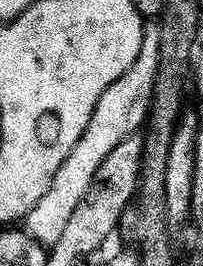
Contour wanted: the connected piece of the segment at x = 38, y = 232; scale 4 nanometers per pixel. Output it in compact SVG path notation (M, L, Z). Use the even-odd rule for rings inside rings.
M148 21L144 25L144 36L142 37L142 49L138 49L138 57L134 57L134 65L118 77L98 97L98 105L90 113L90 121L86 121L86 129L82 129L82 137L70 149L66 161L58 165L58 173L54 173L54 181L50 181L50 189L38 197L38 205L30 209L30 213L22 220L23 230L33 235L36 240L45 245L51 245L58 241L62 229L66 226L66 220L78 201L90 189L94 181L94 173L102 161L106 161L110 149L118 145L118 141L126 141L126 137L137 134L143 128L144 120L148 117L148 106L152 104L152 90L154 89L154 77L158 73L158 33L159 22Z

